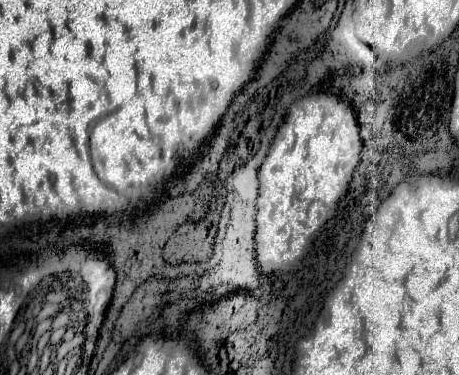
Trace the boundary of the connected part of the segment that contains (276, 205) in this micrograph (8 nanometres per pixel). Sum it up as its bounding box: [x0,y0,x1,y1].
[256,92,362,276]

